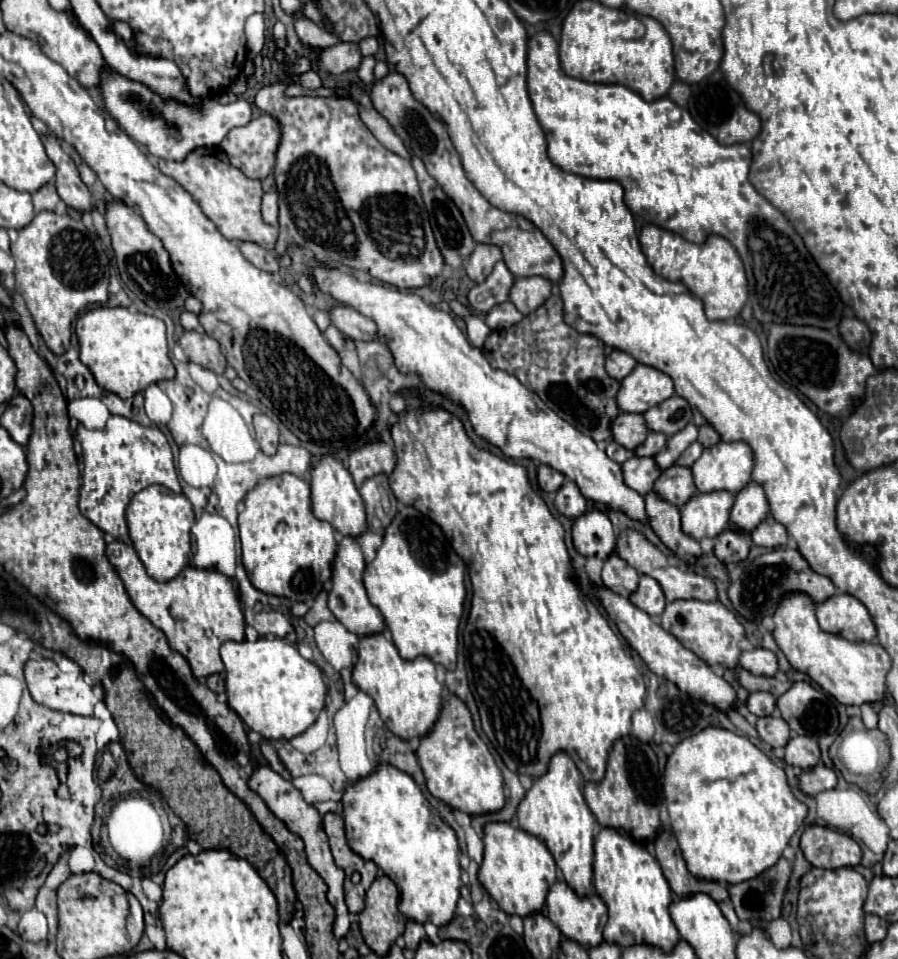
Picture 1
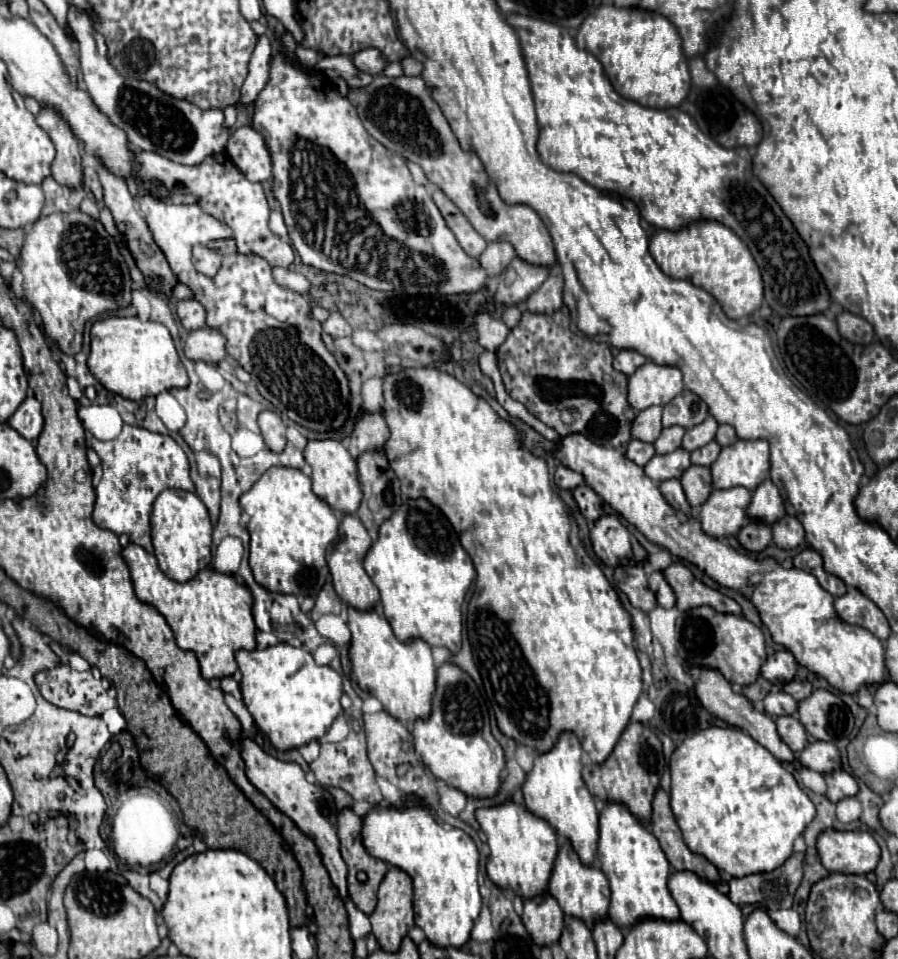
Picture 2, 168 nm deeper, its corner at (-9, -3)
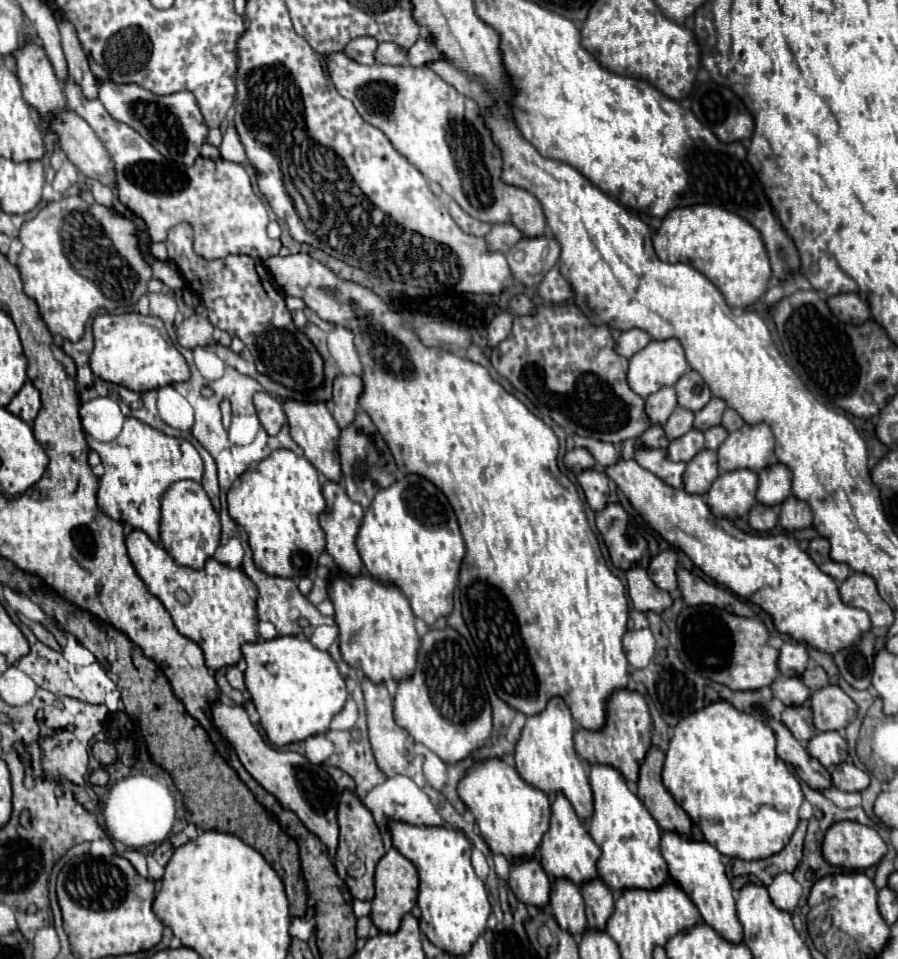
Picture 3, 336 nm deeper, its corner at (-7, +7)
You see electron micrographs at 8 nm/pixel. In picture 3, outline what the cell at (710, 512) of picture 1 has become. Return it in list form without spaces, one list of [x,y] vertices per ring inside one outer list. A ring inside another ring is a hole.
[[[747,468],[723,472],[713,482],[707,494],[707,504],[711,506],[715,516],[725,516],[731,520],[743,518],[755,504],[757,484],[759,484],[757,472],[751,472]]]

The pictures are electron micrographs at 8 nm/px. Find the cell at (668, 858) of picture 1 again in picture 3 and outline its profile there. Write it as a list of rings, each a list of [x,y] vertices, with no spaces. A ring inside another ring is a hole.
[[[653,744],[639,770],[637,796],[641,798],[649,814],[657,820],[657,824],[663,830],[677,830],[683,836],[691,836],[691,820],[687,812],[675,802],[675,798],[661,782],[663,760],[665,760],[665,752]]]

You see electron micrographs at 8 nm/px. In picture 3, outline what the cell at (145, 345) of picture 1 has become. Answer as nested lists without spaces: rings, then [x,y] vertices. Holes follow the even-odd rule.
[[[137,312],[121,316],[101,314],[93,322],[93,336],[95,348],[91,354],[91,370],[105,382],[125,386],[133,392],[147,392],[165,384],[185,382],[189,378],[189,366],[185,358],[171,344],[163,322],[155,316],[143,316]]]

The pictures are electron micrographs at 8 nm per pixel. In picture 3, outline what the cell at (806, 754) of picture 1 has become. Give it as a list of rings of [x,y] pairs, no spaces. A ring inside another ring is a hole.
[[[819,732],[809,740],[807,750],[825,768],[829,768],[841,762],[841,744],[843,744],[843,736],[839,732]]]

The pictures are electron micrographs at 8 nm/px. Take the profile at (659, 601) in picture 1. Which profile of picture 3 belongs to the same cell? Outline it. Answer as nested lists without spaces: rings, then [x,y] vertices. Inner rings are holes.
[[[663,550],[661,554],[657,554],[649,568],[647,568],[651,580],[667,592],[673,592],[677,588],[677,552],[675,550]]]

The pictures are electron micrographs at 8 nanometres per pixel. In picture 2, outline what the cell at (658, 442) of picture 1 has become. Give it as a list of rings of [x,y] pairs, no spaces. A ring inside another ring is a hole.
[[[671,426],[665,428],[661,432],[661,436],[655,440],[655,454],[669,454],[673,450],[677,450],[681,446],[681,438],[683,438],[685,430],[681,426]]]

